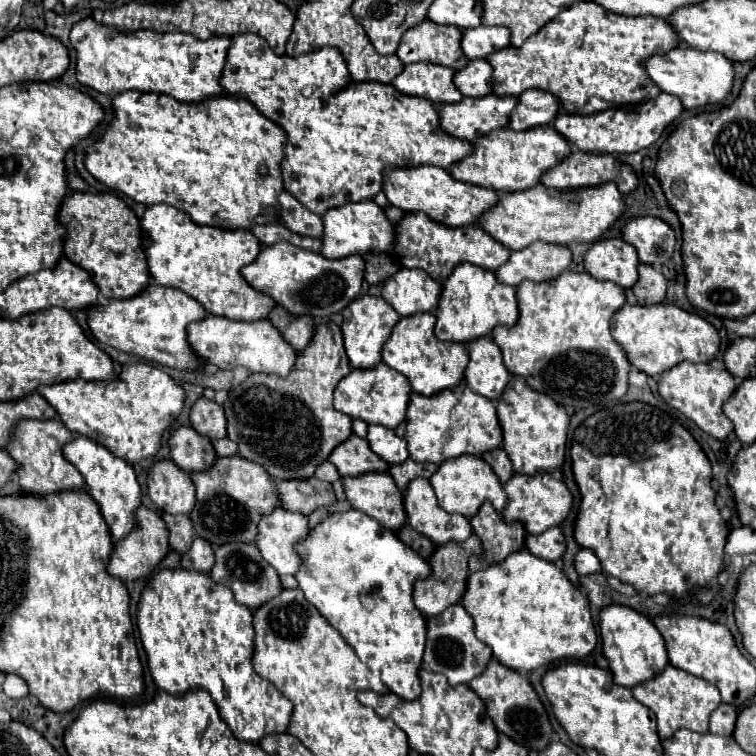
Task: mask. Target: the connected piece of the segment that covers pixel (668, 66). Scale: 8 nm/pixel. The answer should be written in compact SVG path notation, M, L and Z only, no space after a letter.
M684 42L668 54L650 56L646 60L646 72L658 84L662 92L678 96L686 110L720 104L730 96L732 86L734 86L734 62L732 60L728 60L720 52L694 50Z

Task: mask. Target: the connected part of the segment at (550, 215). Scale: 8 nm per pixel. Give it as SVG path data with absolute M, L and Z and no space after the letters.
M614 182L578 190L556 190L538 184L538 188L528 188L528 192L502 196L498 204L482 216L480 226L512 250L528 248L534 242L592 244L600 240L602 234L608 232L626 210L628 206L624 196Z

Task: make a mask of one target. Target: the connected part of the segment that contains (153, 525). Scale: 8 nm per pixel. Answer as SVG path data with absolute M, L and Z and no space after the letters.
M140 508L138 510L138 524L140 524L140 528L136 532L132 532L126 540L116 542L114 556L110 558L110 574L124 580L124 582L136 582L140 578L148 578L156 570L156 566L166 558L166 554L170 552L168 528L158 512L148 510L148 508Z

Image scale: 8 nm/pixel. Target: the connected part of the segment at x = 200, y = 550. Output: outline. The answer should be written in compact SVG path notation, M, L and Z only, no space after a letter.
M196 538L194 544L192 544L192 548L190 548L190 554L186 554L184 560L190 562L190 570L208 574L214 568L214 562L216 562L214 548L206 540Z

